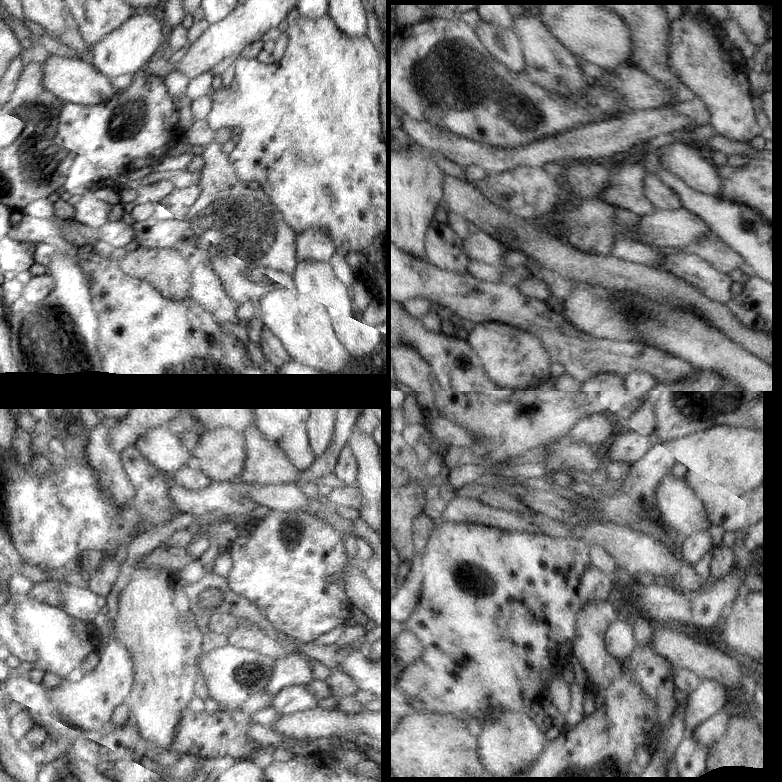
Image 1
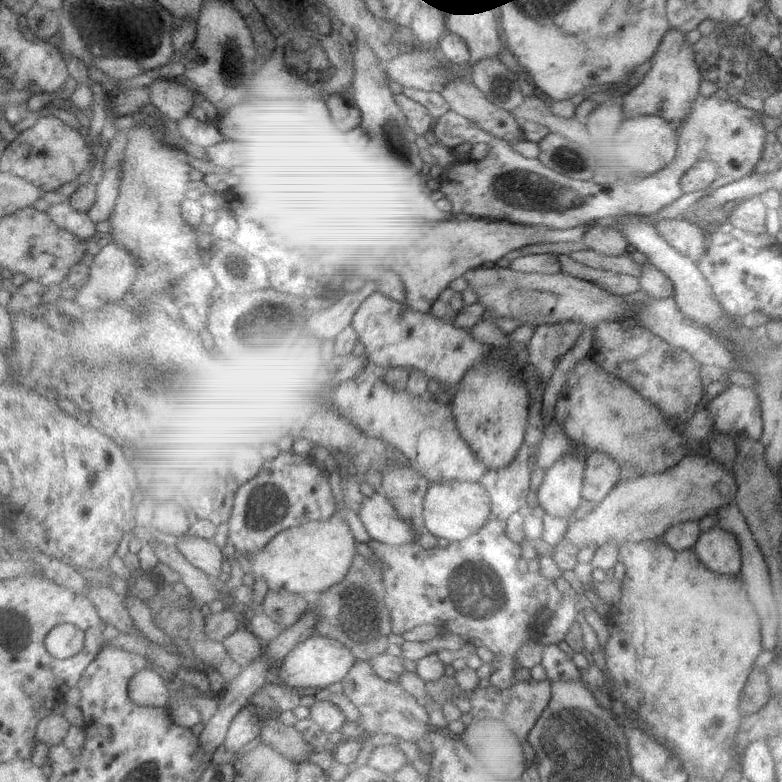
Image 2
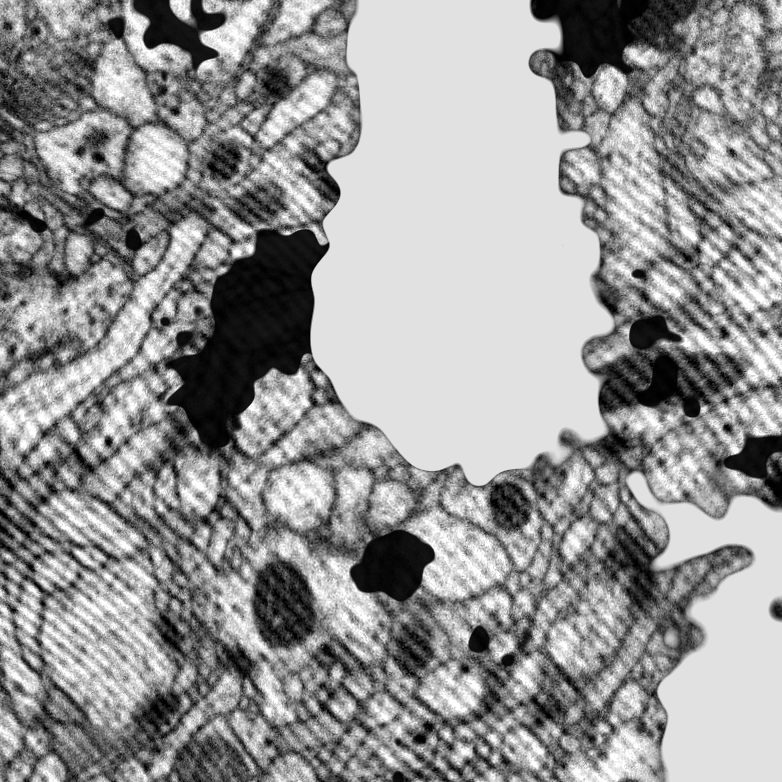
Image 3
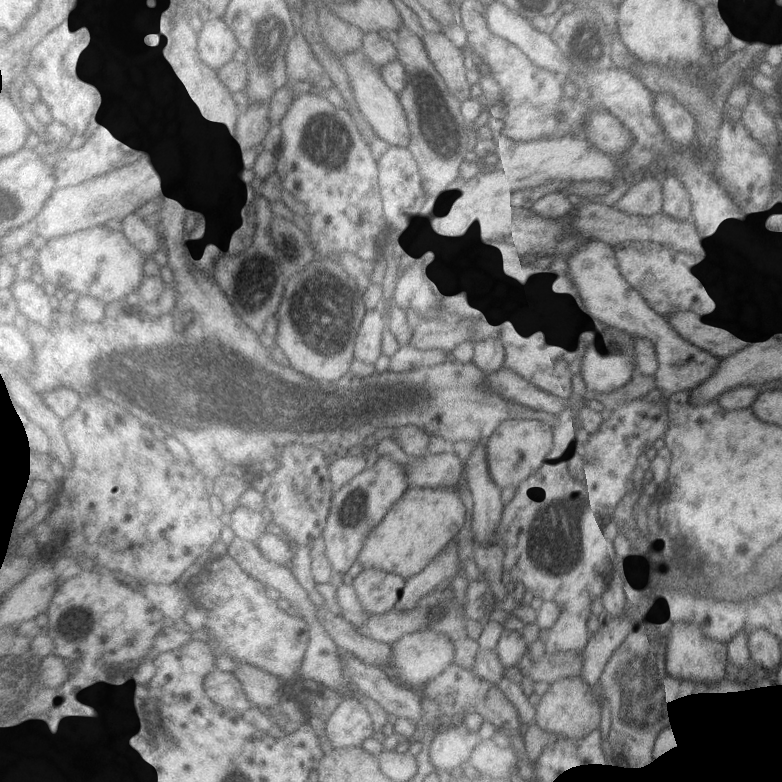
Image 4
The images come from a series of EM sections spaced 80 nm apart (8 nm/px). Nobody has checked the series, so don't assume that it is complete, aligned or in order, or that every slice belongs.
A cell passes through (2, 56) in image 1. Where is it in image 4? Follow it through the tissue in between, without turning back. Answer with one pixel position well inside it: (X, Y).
(360, 508)

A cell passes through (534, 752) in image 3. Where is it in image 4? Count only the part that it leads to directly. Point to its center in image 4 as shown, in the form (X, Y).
(352, 725)

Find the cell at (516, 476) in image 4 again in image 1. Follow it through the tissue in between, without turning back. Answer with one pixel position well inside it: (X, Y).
(127, 48)

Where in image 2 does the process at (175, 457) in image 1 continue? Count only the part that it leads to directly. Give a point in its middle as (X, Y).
(171, 97)

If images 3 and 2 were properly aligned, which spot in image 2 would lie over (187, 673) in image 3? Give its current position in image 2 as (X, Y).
(601, 653)

